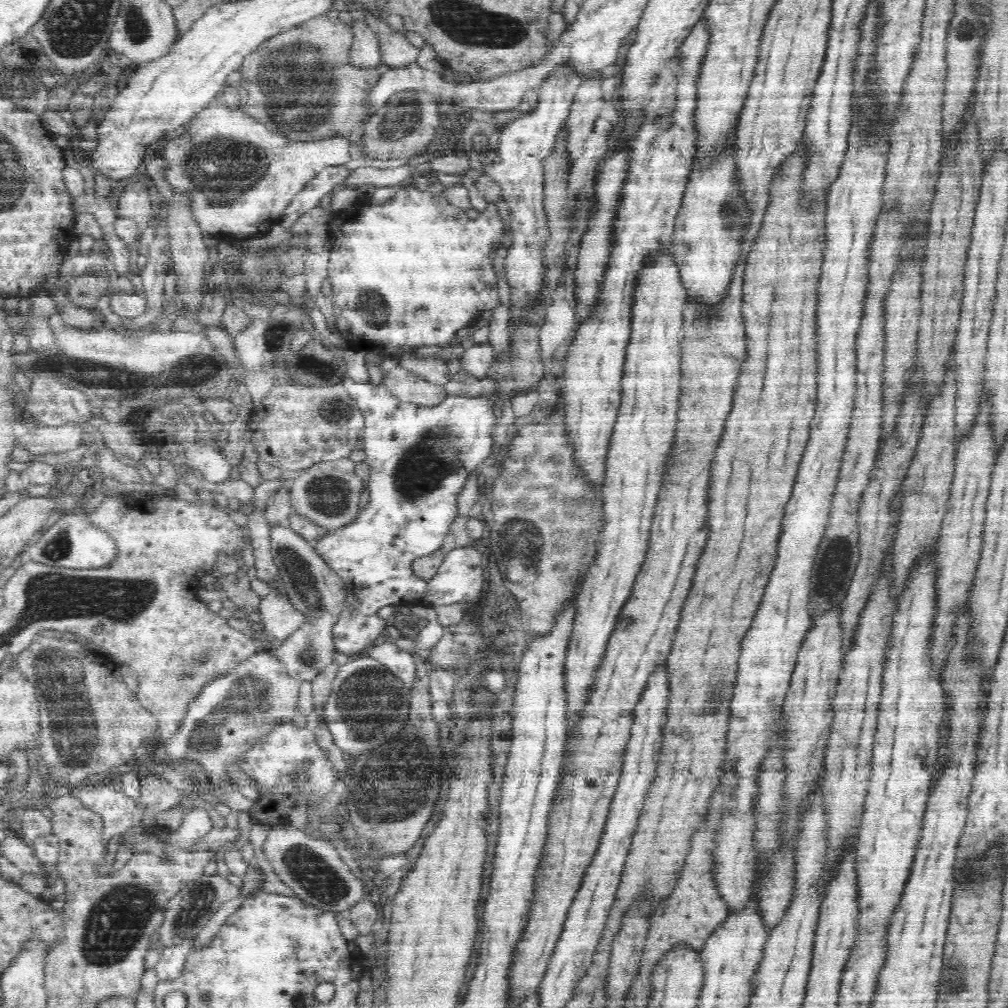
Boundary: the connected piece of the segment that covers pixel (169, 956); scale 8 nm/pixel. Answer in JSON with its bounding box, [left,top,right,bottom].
[155,939,193,982]

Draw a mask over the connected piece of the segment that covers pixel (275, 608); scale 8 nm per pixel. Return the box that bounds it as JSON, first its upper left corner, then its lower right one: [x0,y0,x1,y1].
[259,592,307,646]

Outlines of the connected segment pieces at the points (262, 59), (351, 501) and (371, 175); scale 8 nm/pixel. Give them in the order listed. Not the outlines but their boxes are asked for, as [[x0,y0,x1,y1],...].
[[237,11,381,155],[290,457,363,531],[348,165,418,189]]

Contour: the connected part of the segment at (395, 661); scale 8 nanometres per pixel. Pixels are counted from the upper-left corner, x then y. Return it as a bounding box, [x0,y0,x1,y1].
[369,636,417,690]

